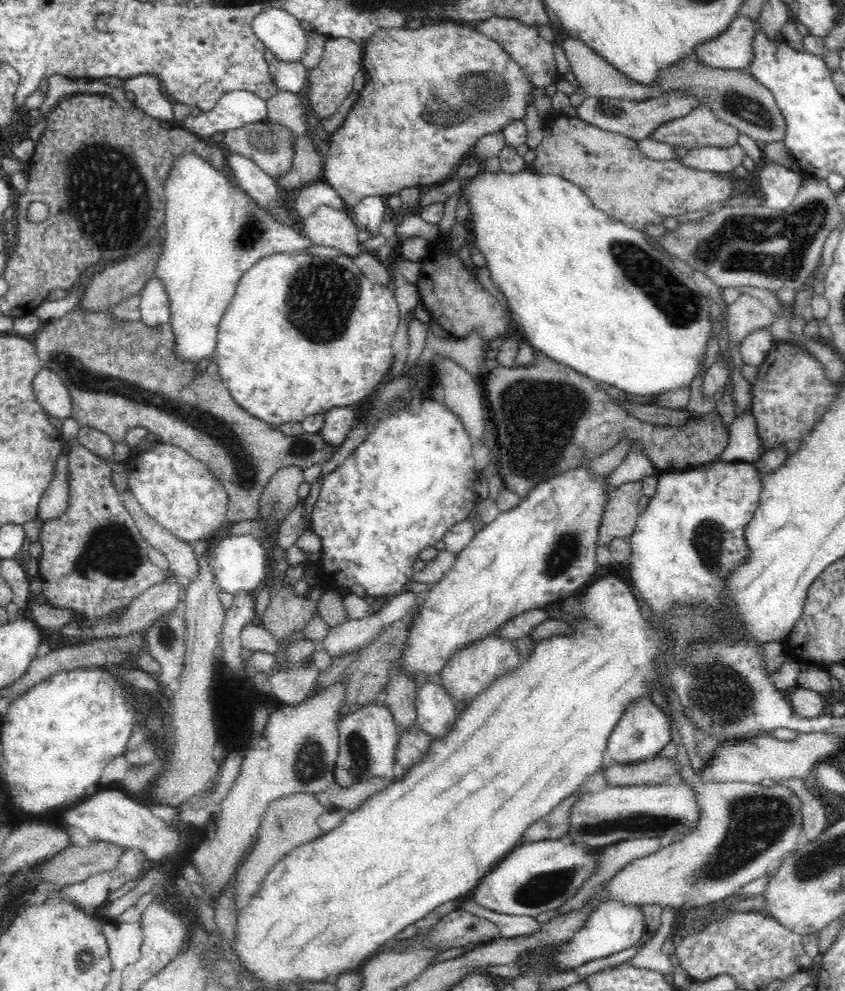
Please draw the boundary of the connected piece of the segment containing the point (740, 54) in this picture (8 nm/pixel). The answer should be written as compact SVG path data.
M736 14L723 31L694 45L692 52L698 61L715 68L747 70L752 57L749 40L755 28L753 20Z

